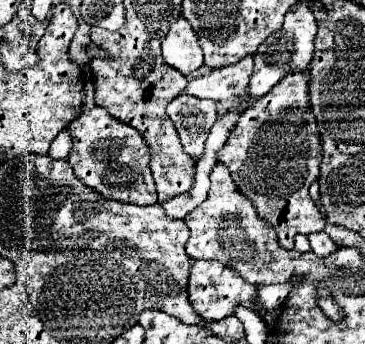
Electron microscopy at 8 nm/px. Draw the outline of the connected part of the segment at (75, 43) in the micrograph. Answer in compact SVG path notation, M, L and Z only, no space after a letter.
M79 17L79 29L77 29L75 39L71 41L71 47L69 47L69 57L71 57L71 61L75 61L77 65L83 65L83 63L89 61L87 51L85 51L85 49L89 47L89 43L91 43L89 29L91 29L91 25L83 23L81 17Z

